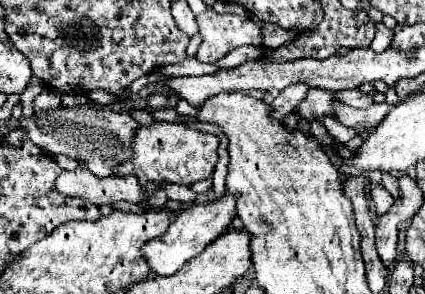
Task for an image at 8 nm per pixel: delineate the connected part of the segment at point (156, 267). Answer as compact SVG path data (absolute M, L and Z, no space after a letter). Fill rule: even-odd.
M226 194L222 200L194 204L190 208L184 208L178 212L178 216L172 220L170 228L162 238L152 238L142 246L142 256L146 264L150 266L150 272L156 272L160 276L170 276L178 272L188 260L198 256L212 240L216 240L232 222L236 216L236 198Z

